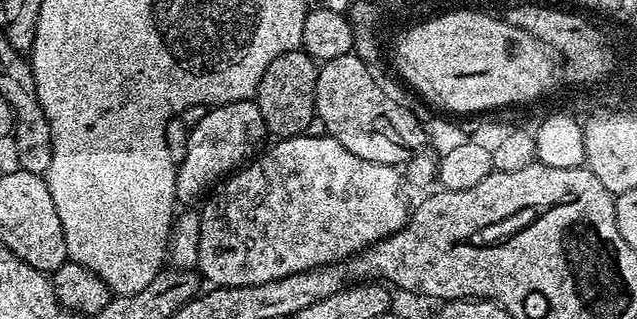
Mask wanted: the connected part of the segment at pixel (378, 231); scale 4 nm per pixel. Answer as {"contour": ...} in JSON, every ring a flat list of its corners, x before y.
{"contour":[[309,136,274,140,269,150,266,148,244,167,238,168,213,191,218,193,210,192,209,202,200,206,201,226,195,269,210,286,247,287,283,279,311,267,344,263,354,253,398,233,409,221,411,204,398,166,359,159,359,155,351,155,343,143,331,136]]}

